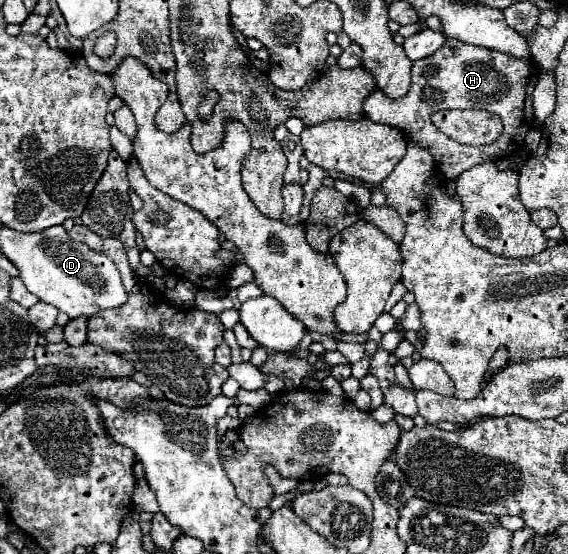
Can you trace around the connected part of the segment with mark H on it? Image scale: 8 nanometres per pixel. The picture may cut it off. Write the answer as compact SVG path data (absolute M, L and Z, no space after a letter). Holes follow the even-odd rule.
M448 39L438 53L424 57L412 63L412 83L404 97L390 99L380 89L374 89L364 97L364 113L372 121L388 123L406 133L406 137L430 151L436 167L446 179L456 179L460 173L472 165L484 161L496 161L510 153L522 149L524 135L532 127L532 91L536 85L536 69L530 63L522 63L506 53L494 53L492 49L482 49L466 45L458 39ZM440 109L486 109L502 119L504 131L498 141L490 145L470 147L458 141L452 141L440 133L430 117Z

